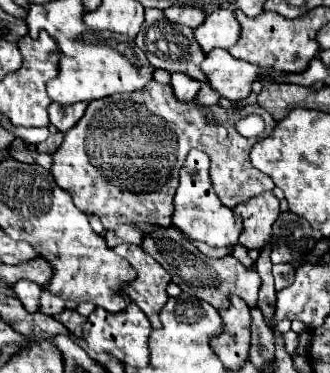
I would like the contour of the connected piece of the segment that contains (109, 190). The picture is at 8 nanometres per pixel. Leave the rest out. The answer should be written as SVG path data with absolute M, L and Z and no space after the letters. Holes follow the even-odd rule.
M150 81L144 89L136 93L118 93L106 99L90 101L84 117L64 133L64 141L60 149L52 155L54 163L50 167L50 173L64 191L68 191L74 199L74 205L84 211L84 213L94 213L106 229L114 229L122 223L128 225L146 225L146 231L152 231L154 225L158 227L170 227L172 225L172 213L174 213L174 193L178 187L178 171L184 165L184 159L192 147L198 147L204 151L210 161L212 161L212 185L214 191L220 193L220 199L226 203L226 207L234 209L240 201L248 201L250 197L258 197L258 193L272 191L274 183L268 175L260 173L258 169L252 167L250 163L250 149L254 143L258 143L262 137L242 137L236 129L234 123L250 113L256 113L264 119L266 129L264 135L268 135L276 121L262 109L258 103L248 105L240 111L236 109L224 109L220 103L206 107L200 107L196 101L178 101L174 97L172 85L162 85L156 81ZM206 115L218 119L222 125L210 127L206 123Z

